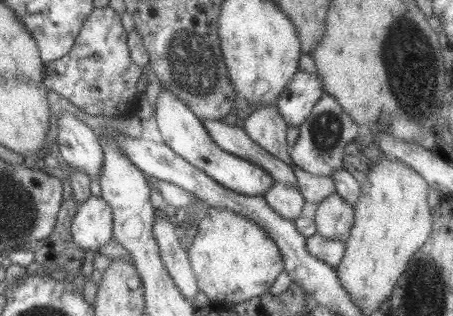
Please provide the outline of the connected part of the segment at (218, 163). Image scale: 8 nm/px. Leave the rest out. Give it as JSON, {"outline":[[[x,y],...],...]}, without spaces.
{"outline":[[[160,89],[156,97],[155,122],[157,129],[163,139],[163,143],[170,147],[178,156],[192,164],[199,171],[208,175],[216,184],[232,192],[240,193],[244,196],[260,196],[266,193],[272,184],[272,177],[264,169],[252,163],[234,156],[218,148],[206,128],[203,121],[198,119],[182,101],[178,100],[174,93],[166,89]]]}

